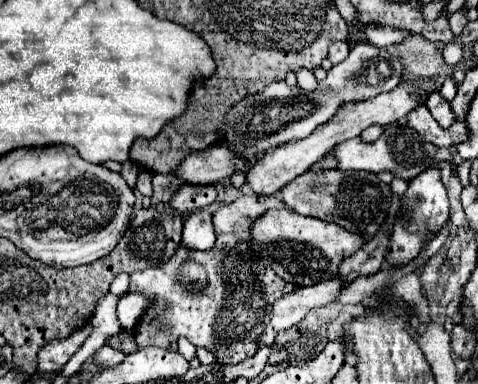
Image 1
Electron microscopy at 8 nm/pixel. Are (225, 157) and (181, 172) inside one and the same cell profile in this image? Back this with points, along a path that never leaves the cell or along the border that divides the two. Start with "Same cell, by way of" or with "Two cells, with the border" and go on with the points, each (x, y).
Same cell, by way of (203, 170)

